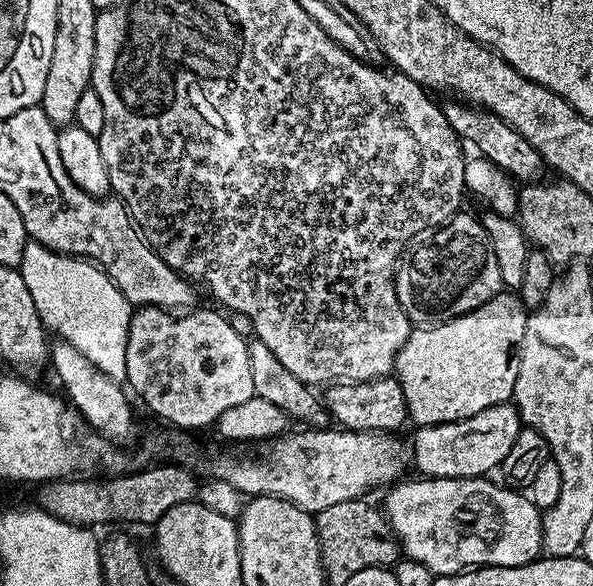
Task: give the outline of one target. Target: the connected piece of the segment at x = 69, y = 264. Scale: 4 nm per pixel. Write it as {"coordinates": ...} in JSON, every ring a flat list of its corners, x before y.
{"coordinates":[[29,243,24,246,24,254,18,266,22,279,26,279,26,287,30,287,30,295,34,298,34,307,38,307,38,315,42,319,45,330,59,340,66,341,74,347,98,371,102,371,115,381,123,382,126,378,126,339,130,331,130,319,134,307,118,291,118,287,108,278,99,265,83,257,70,257,66,253,54,253,45,245]]}

